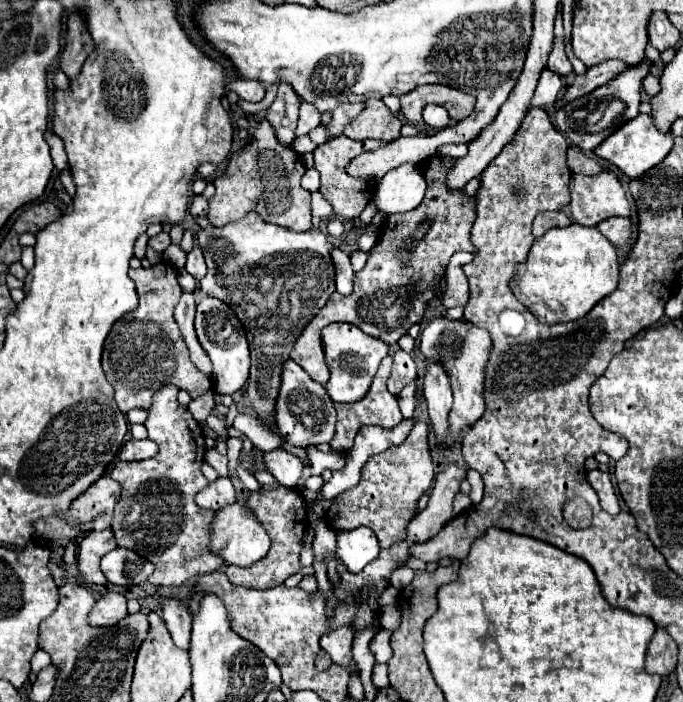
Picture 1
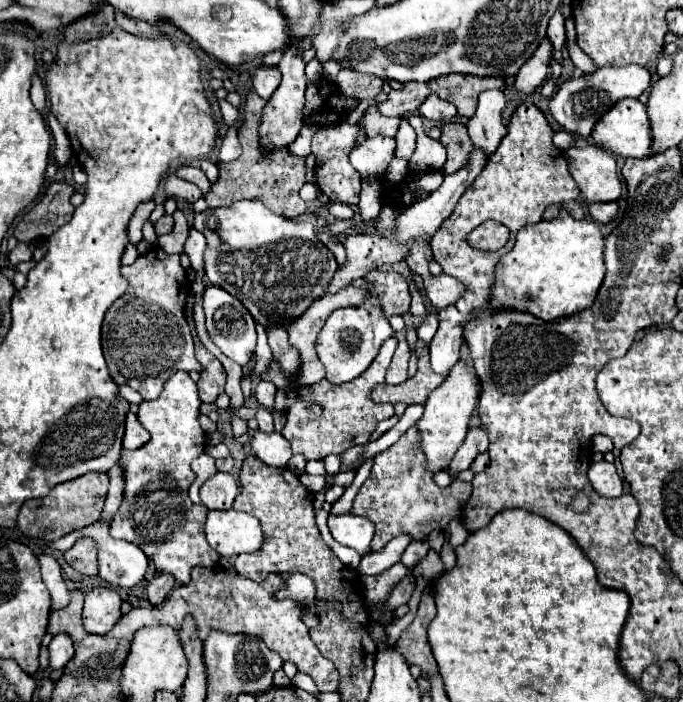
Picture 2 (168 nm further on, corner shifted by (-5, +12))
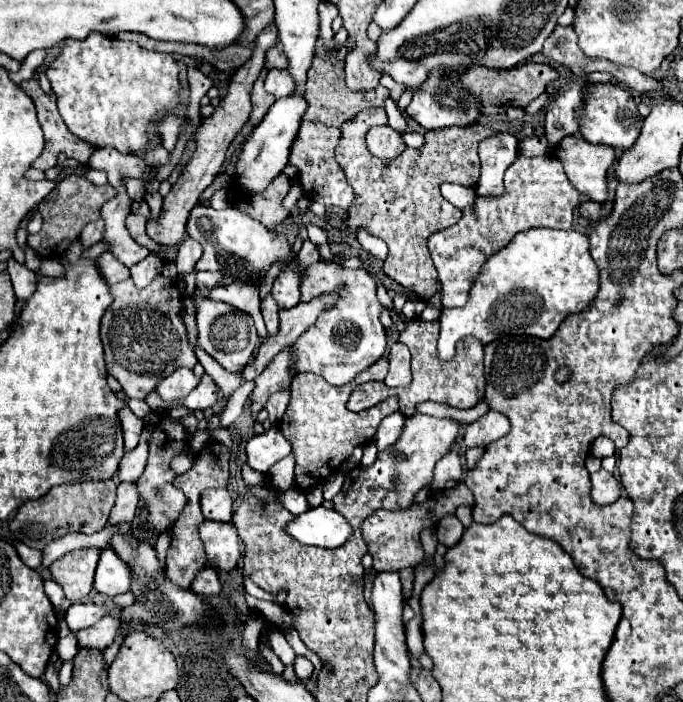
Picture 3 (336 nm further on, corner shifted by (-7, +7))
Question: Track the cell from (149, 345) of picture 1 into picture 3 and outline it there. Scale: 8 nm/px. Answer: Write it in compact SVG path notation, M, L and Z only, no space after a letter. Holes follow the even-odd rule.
M159 275L149 287L137 289L131 279L111 285L113 303L101 319L101 339L105 345L107 371L119 381L121 389L133 399L145 399L161 379L177 367L195 367L197 357L189 349L187 331L179 317L181 293L169 283L163 287Z

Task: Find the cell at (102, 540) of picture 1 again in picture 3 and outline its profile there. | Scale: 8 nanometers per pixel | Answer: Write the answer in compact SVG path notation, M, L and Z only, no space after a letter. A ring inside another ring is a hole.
M89 547L89 549L71 551L51 563L49 567L51 577L55 583L63 587L65 597L71 603L81 601L93 589L93 575L95 575L99 555L101 549Z

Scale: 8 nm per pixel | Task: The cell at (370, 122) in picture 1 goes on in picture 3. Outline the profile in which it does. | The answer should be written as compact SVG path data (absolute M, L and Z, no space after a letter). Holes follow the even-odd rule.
M389 125L371 127L367 133L367 149L381 159L395 159L405 151L405 143L395 129Z

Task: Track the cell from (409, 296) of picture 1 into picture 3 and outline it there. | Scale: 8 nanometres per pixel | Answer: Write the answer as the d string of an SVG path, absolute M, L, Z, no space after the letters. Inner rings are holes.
M289 349L277 353L277 357L265 367L265 371L255 379L255 389L251 393L251 411L253 421L257 421L257 413L267 403L269 395L289 387L293 381L293 373L289 371Z

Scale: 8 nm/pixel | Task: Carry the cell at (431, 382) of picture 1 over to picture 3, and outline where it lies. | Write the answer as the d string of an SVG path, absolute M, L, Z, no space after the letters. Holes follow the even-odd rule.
M527 229L517 233L507 247L491 255L481 267L479 275L473 279L469 299L465 307L443 309L441 313L441 335L439 335L439 357L443 361L453 359L455 343L467 335L479 337L481 341L497 341L501 335L531 335L549 339L561 321L569 313L583 311L599 291L599 269L589 255L589 239L579 231L557 231L557 229Z

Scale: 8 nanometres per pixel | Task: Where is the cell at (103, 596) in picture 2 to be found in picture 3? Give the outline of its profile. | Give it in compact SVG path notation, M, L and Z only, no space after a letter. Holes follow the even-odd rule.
M107 615L99 623L77 631L77 647L79 649L99 649L99 651L103 651L113 643L117 629L119 629L119 621L115 617Z

